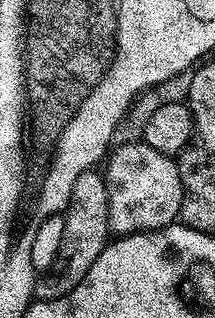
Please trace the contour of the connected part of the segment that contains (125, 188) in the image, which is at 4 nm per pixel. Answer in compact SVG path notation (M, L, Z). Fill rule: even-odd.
M145 142L118 144L105 161L104 179L106 227L115 237L166 228L179 219L182 211L182 183L175 157L160 154L160 150L152 150L152 146Z

